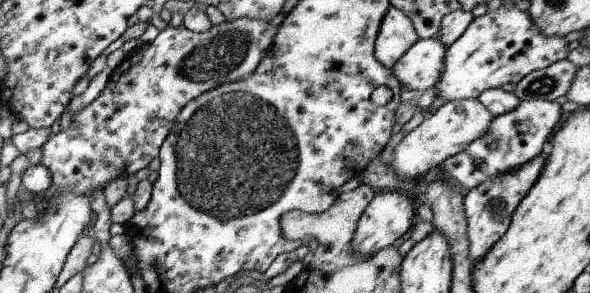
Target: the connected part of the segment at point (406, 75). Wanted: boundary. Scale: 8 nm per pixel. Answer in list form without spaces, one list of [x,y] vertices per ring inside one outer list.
[[[436,36],[420,38],[390,70],[408,90],[424,92],[439,83],[444,70],[446,51],[444,43]]]

